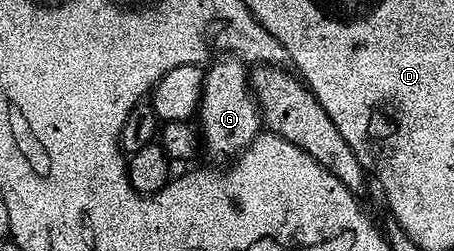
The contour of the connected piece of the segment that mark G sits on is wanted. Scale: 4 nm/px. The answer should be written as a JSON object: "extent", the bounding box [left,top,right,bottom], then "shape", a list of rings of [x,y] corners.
{"extent":[197,57,261,156],"shape":[[[219,57],[206,68],[197,126],[201,132],[202,146],[211,155],[238,156],[246,152],[247,146],[261,134],[259,105],[255,102],[255,94],[251,92],[249,67],[244,60],[238,57]]]}

